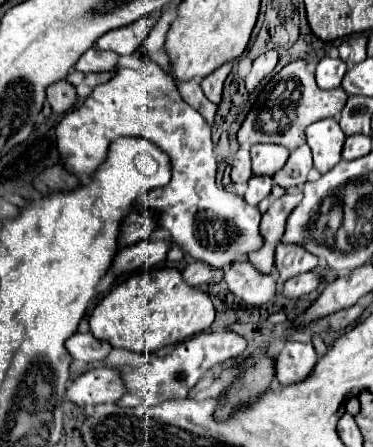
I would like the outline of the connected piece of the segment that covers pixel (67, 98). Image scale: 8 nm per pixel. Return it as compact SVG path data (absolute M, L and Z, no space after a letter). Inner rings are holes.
M62 80L62 82L52 84L52 86L46 90L46 96L48 96L48 102L50 102L52 110L54 110L56 114L64 114L64 112L68 112L68 110L74 106L74 102L76 102L76 88L74 88L70 82Z

